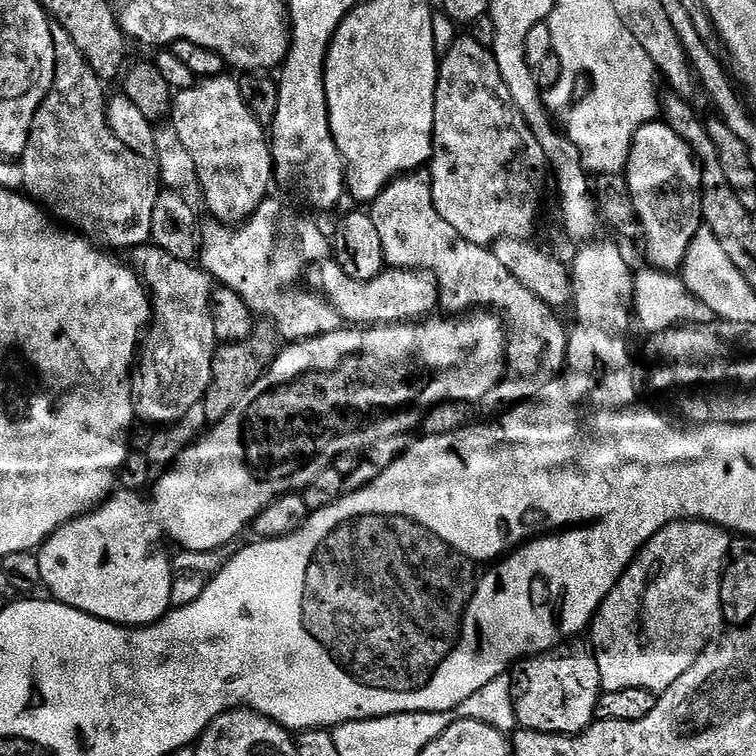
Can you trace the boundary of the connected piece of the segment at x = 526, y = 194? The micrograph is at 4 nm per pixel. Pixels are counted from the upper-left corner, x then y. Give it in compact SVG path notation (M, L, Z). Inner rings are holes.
M470 34L458 37L445 52L443 49L438 60L430 175L438 214L471 244L491 246L499 239L531 241L535 237L544 183L550 180L550 165L522 110L514 106L492 49L478 46Z

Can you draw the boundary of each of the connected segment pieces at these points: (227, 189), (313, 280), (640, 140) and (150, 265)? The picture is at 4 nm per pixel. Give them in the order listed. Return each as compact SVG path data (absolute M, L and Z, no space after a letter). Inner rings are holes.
M225 74L222 76L210 76L201 79L192 88L187 88L181 92L176 92L172 101L172 115L170 117L171 127L176 129L178 138L182 138L182 146L186 146L186 154L190 154L190 158L194 158L194 166L196 167L196 176L200 179L200 192L204 200L208 203L211 219L218 220L222 224L236 226L244 219L255 217L257 210L260 208L260 203L263 200L269 199L270 192L268 187L273 187L274 184L274 165L272 163L272 149L270 147L269 137L266 135L265 125L256 121L254 114L250 114L250 110L246 106L246 102L242 102L242 90L239 83L235 79L231 80L231 75Z
M329 258L307 269L307 287L325 297L335 308L341 321L352 326L387 326L397 322L416 322L436 310L439 285L431 272L419 270L384 270L372 281L355 281L346 276L342 266Z
M653 122L634 134L626 169L629 193L639 220L644 252L653 269L675 273L686 258L686 250L702 227L700 218L700 169L688 144L668 124Z
M149 242L131 249L131 267L144 282L152 301L152 319L146 332L146 339L138 353L132 373L132 405L136 420L144 424L171 426L186 418L186 414L201 407L204 395L212 384L212 359L216 357L218 341L214 334L212 317L212 293L214 281L203 268L195 263L174 258L166 250Z

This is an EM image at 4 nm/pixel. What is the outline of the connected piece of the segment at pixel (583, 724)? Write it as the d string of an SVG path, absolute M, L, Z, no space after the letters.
M580 642L557 644L548 652L538 652L519 661L511 669L512 701L516 722L520 728L529 728L535 732L553 732L559 736L578 736L596 719L596 707L602 695L598 662L587 643L576 643Z

